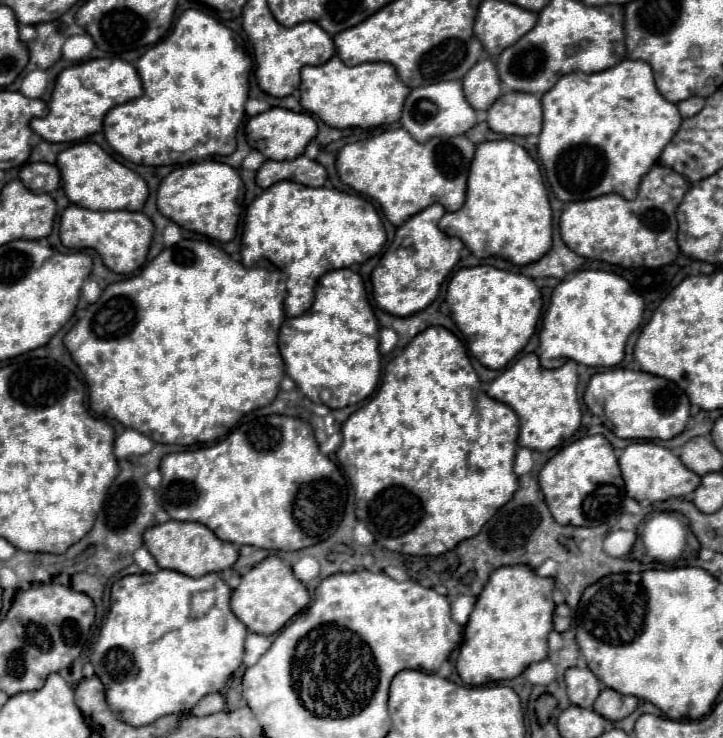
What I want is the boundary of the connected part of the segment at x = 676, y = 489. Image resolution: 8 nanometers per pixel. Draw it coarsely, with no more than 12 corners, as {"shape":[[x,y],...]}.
{"shape":[[654,442],[626,446],[626,494],[662,502],[692,494],[700,476]]}

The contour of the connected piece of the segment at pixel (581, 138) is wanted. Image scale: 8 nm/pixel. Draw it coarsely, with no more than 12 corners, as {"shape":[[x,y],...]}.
{"shape":[[648,62],[566,74],[538,158],[560,202],[636,198],[682,118]]}

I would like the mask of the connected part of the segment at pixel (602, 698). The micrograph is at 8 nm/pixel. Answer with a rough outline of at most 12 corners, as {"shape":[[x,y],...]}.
{"shape":[[604,688],[594,710],[610,722],[626,718],[638,706],[636,696]]}

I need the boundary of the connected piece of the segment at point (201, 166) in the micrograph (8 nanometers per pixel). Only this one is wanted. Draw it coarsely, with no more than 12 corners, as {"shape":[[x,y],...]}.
{"shape":[[222,162],[172,170],[158,210],[178,226],[230,242],[244,184]]}

